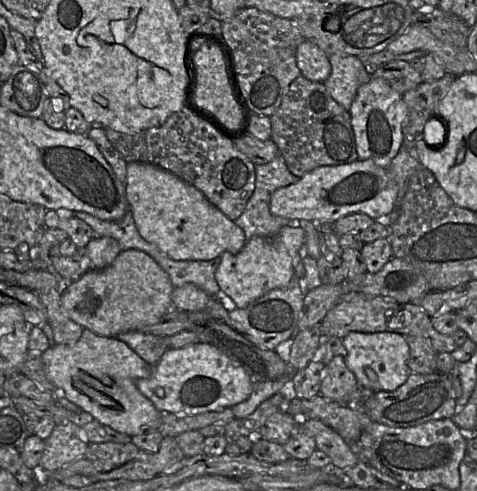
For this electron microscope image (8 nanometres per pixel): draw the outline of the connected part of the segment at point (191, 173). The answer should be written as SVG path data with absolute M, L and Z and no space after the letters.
M184 106L156 128L136 134L125 134L111 128L105 128L105 132L110 143L127 163L150 163L175 174L200 190L233 221L241 216L255 189L256 164L237 148L235 141L196 117Z

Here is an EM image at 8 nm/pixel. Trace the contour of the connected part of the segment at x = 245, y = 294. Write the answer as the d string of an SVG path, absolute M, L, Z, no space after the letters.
M285 225L273 238L249 239L238 254L223 252L215 272L220 294L229 297L237 308L245 308L266 293L287 287L294 278L294 258L305 250L305 244L302 228Z

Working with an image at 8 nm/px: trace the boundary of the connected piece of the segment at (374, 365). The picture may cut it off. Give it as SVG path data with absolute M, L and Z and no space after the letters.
M349 332L342 338L342 343L347 350L345 364L355 375L360 388L374 393L394 391L412 373L408 367L409 345L404 335L394 332Z

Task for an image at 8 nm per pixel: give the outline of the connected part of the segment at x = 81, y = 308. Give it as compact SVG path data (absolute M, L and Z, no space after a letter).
M129 249L121 251L115 261L104 269L89 270L79 279L65 283L61 295L61 308L74 322L86 330L107 336L117 337L128 331L140 331L148 325L153 325L172 308L172 285L168 274L147 253Z

